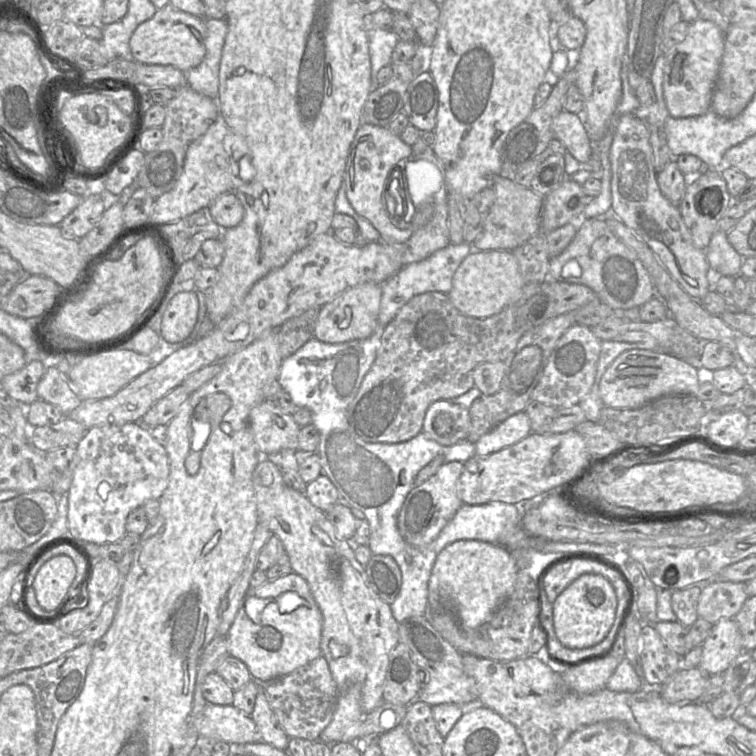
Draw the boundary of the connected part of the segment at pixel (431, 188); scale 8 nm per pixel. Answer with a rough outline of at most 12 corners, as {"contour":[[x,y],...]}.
{"contour":[[409,160],[406,181],[415,207],[441,188],[444,177],[427,160]]}

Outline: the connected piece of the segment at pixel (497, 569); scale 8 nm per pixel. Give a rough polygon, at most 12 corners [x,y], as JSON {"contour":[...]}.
{"contour":[[458,540],[437,556],[431,608],[488,622],[517,579],[505,547]]}

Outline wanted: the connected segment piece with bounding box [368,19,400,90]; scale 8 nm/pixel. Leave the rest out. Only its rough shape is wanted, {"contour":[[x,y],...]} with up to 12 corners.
{"contour":[[368,24],[371,81],[392,63],[398,35]]}

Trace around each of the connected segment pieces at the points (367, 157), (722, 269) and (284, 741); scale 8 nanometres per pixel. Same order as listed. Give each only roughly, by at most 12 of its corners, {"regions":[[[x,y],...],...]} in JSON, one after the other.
{"regions":[[[362,123],[343,182],[358,215],[381,237],[406,242],[383,206],[391,171],[412,146],[388,127]],[[716,230],[705,250],[714,275],[738,277],[745,258]],[[262,686],[250,716],[263,742],[288,749],[288,737]]]}

